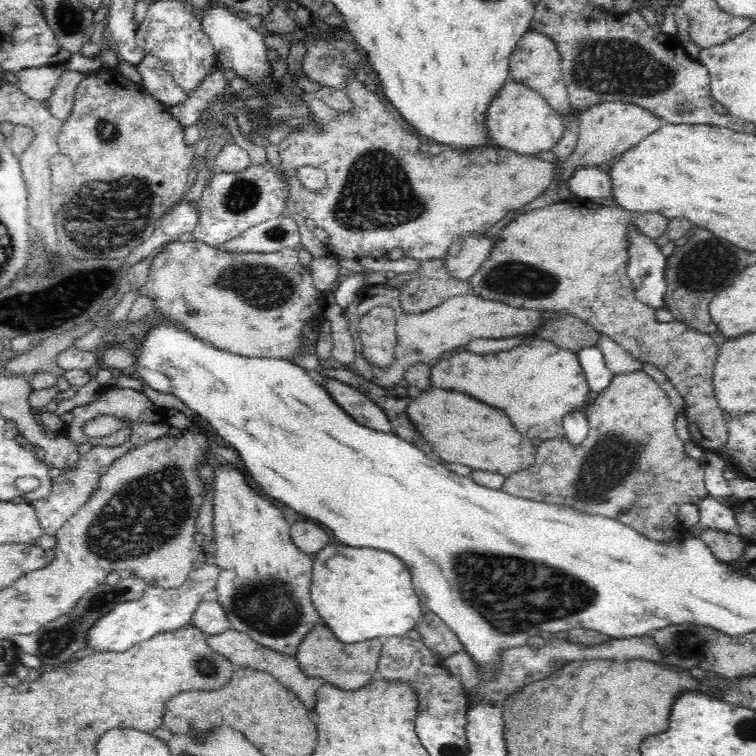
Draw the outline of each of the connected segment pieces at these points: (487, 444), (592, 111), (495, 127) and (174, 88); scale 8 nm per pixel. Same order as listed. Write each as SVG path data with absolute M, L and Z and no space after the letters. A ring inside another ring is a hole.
M440 388L424 390L416 400L411 400L407 408L410 421L416 424L422 436L446 462L458 462L472 470L485 470L504 476L530 468L535 463L536 446L530 439L518 434L504 412L488 404L480 404L466 394L446 392Z
M608 101L593 104L579 112L578 145L574 152L562 163L558 181L570 180L570 176L580 166L600 166L606 168L618 160L626 150L636 147L644 137L650 136L656 129L662 128L660 117L634 103Z
M512 79L500 87L485 112L485 130L493 144L530 157L538 157L541 152L552 150L566 125L567 119L554 110L539 92Z
M144 55L144 58L136 65L141 74L141 84L151 95L165 104L168 108L172 105L184 102L188 94L174 80L174 77L164 70L162 61L156 56Z

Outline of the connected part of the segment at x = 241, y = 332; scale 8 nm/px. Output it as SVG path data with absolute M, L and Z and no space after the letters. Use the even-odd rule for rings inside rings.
M191 240L174 242L163 245L162 251L155 256L151 262L149 276L144 287L140 289L139 296L152 298L156 311L160 312L160 316L167 318L173 323L178 323L182 327L188 329L190 333L200 337L200 339L214 345L222 350L230 350L234 354L247 356L252 358L280 358L294 363L294 356L302 354L302 330L306 326L306 322L314 320L318 312L323 312L326 304L326 298L314 287L313 277L309 267L304 266L299 259L299 249L282 248L278 252L228 252L220 250L218 246L212 246L199 240Z

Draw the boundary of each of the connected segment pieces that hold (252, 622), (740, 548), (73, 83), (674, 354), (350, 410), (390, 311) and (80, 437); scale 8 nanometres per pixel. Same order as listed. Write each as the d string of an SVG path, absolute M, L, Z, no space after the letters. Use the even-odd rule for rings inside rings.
M222 465L214 478L214 536L217 551L214 554L219 576L215 591L231 628L248 634L252 640L284 655L296 657L302 640L322 620L310 602L313 556L302 552L291 539L291 525L286 522L276 502L256 492L242 472Z
M706 528L702 530L700 537L720 562L738 560L745 550L745 540L738 534Z
M104 66L97 71L87 71L85 73L64 70L60 75L60 80L52 96L44 101L44 104L48 107L52 115L65 121L72 112L72 107L75 103L75 90L78 88L78 84L80 84L84 78L98 74L103 68Z
M563 201L561 203L556 203L553 206L530 210L530 212L526 212L518 216L515 220L503 227L500 234L496 236L496 240L493 240L495 243L493 244L490 256L481 264L480 270L476 272L475 276L468 281L472 284L472 294L486 300L493 300L516 308L532 310L542 308L542 311L554 310L554 312L574 315L581 318L585 323L592 326L599 333L608 335L608 337L614 339L616 344L628 351L628 353L630 353L637 361L653 364L666 374L673 386L684 399L683 413L685 418L688 418L687 426L690 431L691 440L703 449L719 451L727 443L729 434L728 417L725 416L725 413L719 407L713 391L713 372L717 356L719 355L718 346L714 342L714 338L712 338L709 333L700 332L694 328L690 328L683 322L658 321L658 318L654 313L655 308L636 299L634 286L632 285L630 278L626 276L628 266L628 246L630 246L630 241L628 241L628 226L630 226L630 224L633 224L633 214L630 211L624 211L616 206L602 206L598 203L592 204L591 201L586 204L580 203L578 206L572 206L570 202Z
M337 375L324 378L322 385L332 395L332 399L359 424L380 432L392 431L392 424L384 409L362 391L340 382Z
M386 305L371 308L361 315L358 332L364 358L378 368L390 366L397 344L394 309Z
M106 386L102 388L99 392L99 397L94 399L88 404L83 404L73 408L71 410L73 414L73 421L69 424L67 429L65 429L65 435L73 441L77 446L81 447L82 444L93 443L96 446L110 447L110 446L120 446L124 442L128 442L133 434L133 425L138 423L153 423L159 424L165 421L166 410L163 408L158 408L158 405L154 404L150 398L148 398L143 392L136 391L131 388L115 388L113 386ZM102 414L114 415L116 418L129 422L131 425L128 429L124 431L116 432L112 436L106 436L102 438L93 439L84 435L84 426L88 424L89 420L94 420L97 416Z

